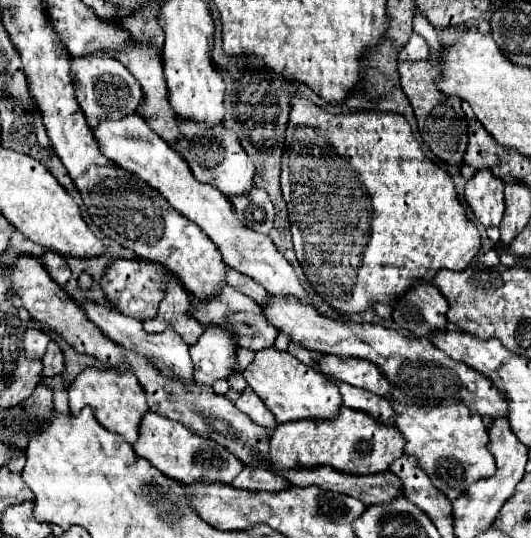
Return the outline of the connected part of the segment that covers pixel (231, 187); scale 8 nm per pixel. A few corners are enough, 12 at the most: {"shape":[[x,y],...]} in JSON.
{"shape":[[179,118],[193,176],[227,198],[255,186],[239,138]]}

